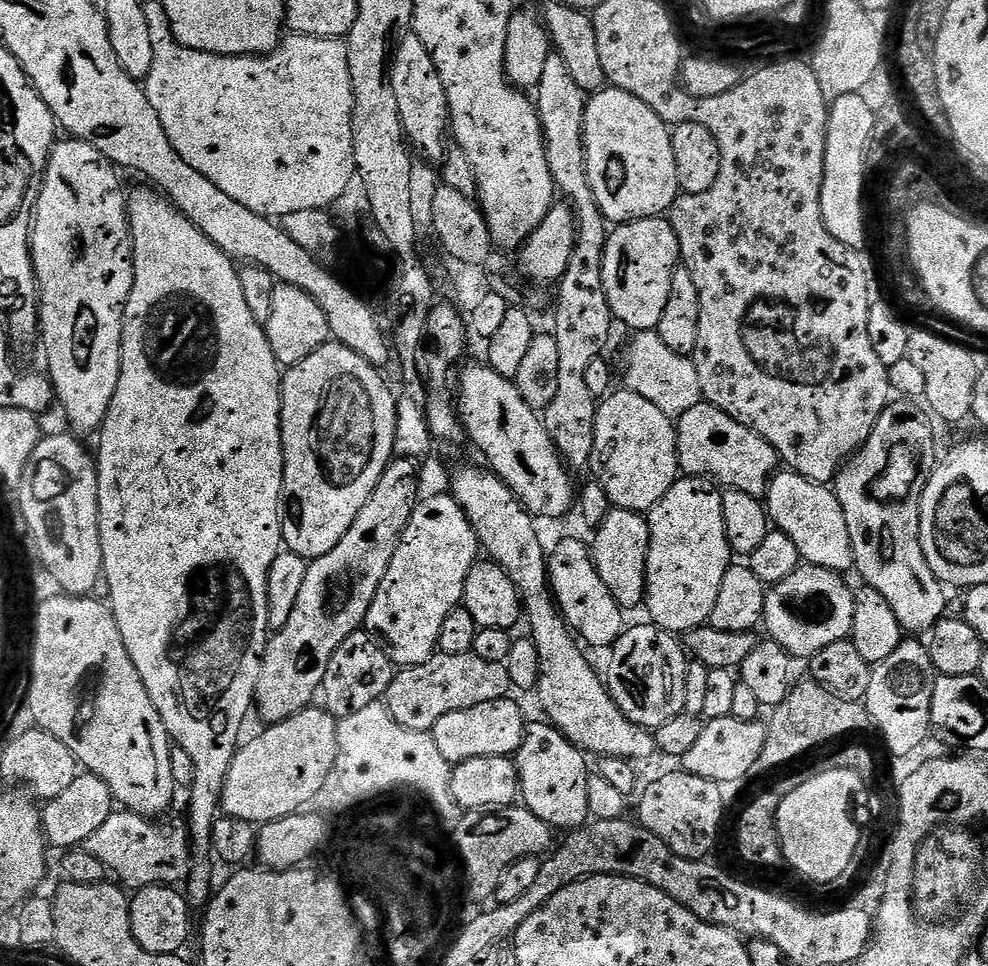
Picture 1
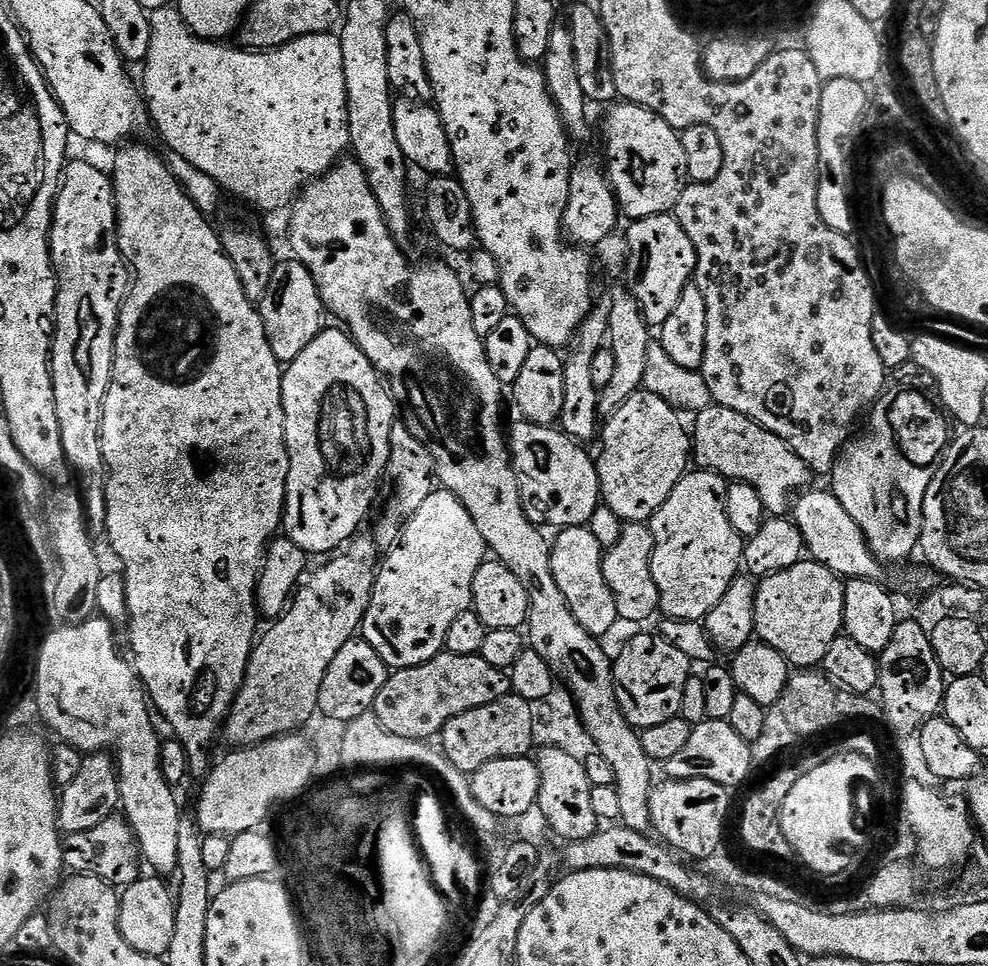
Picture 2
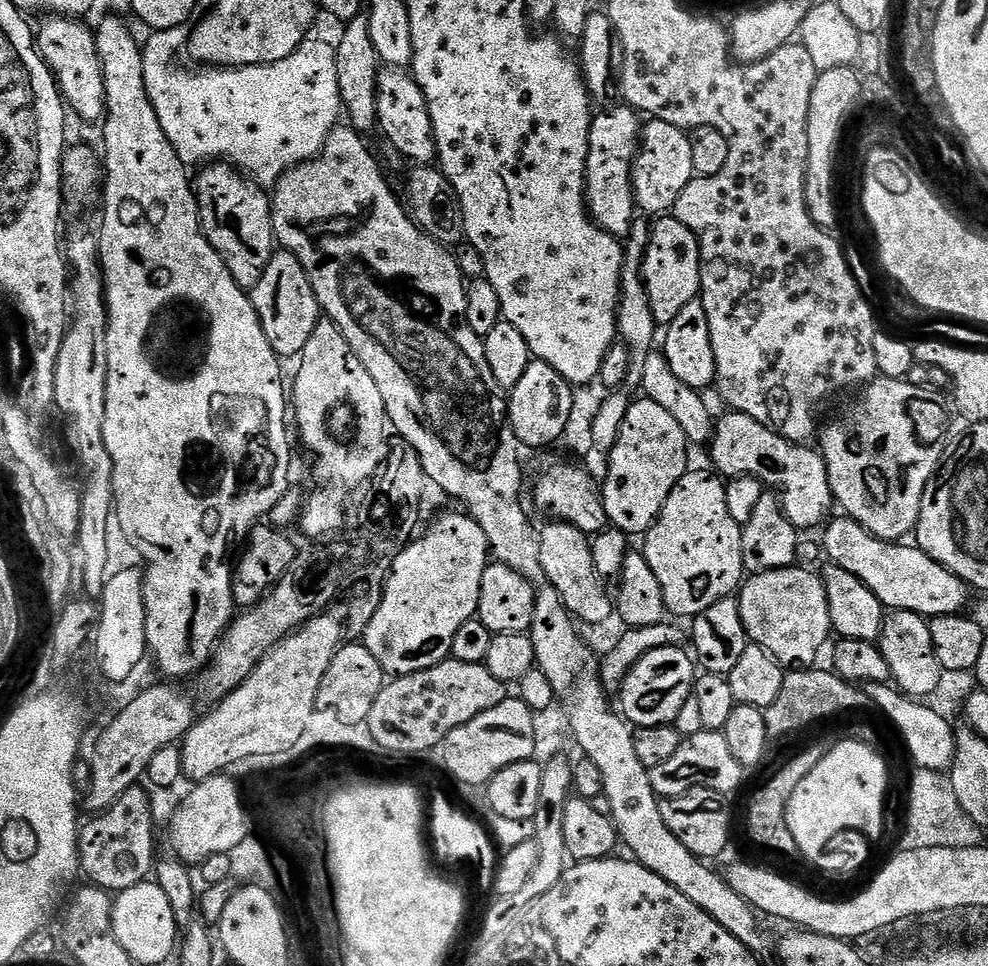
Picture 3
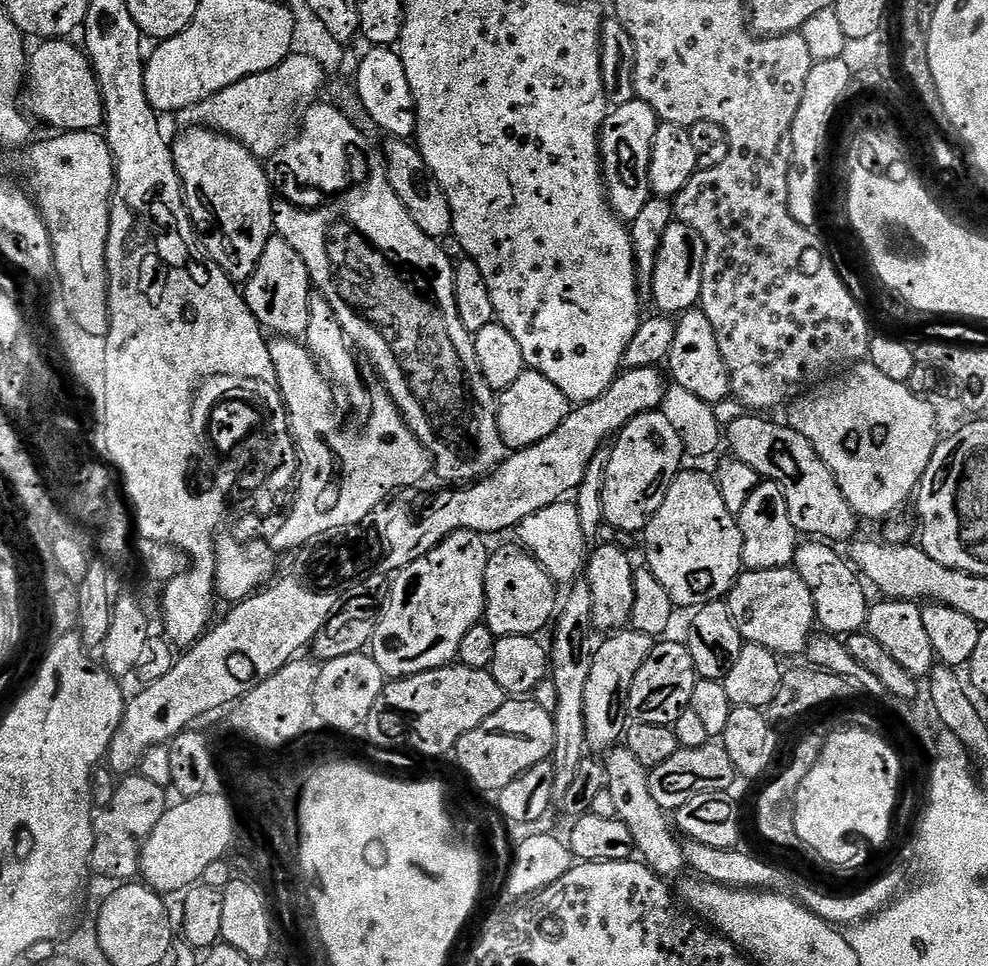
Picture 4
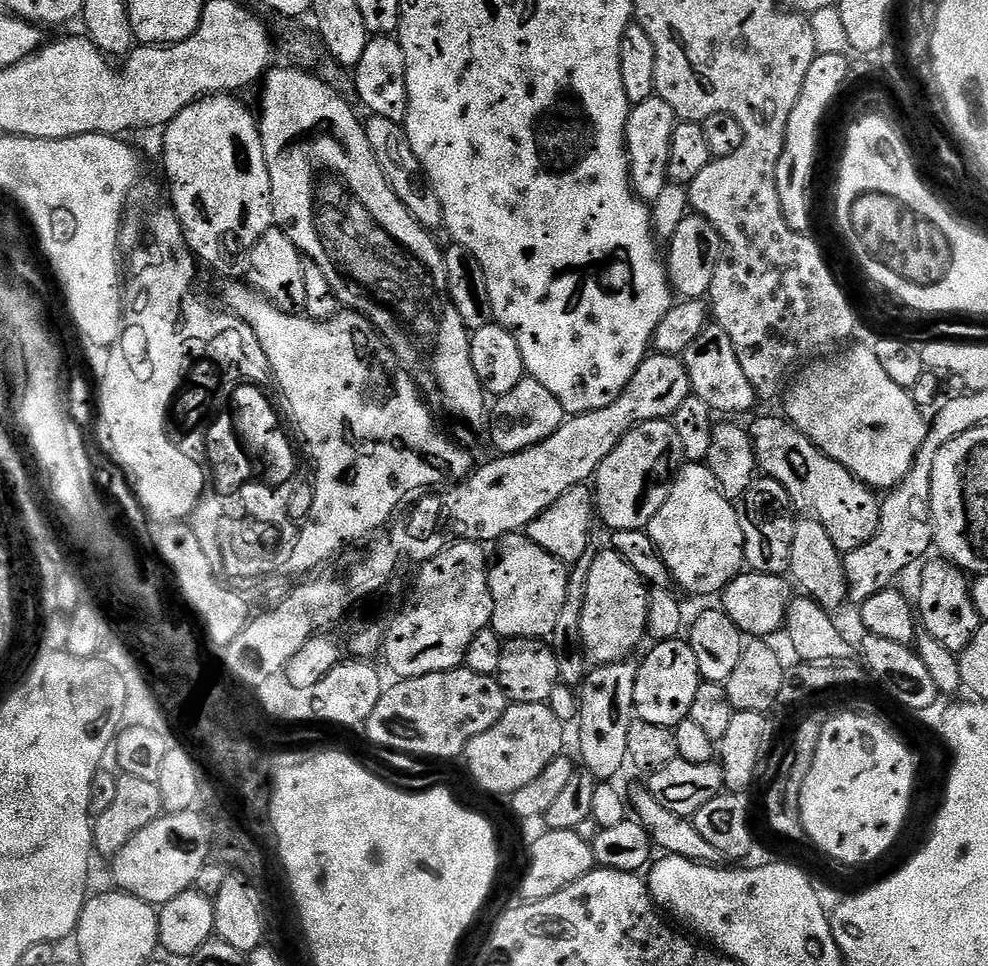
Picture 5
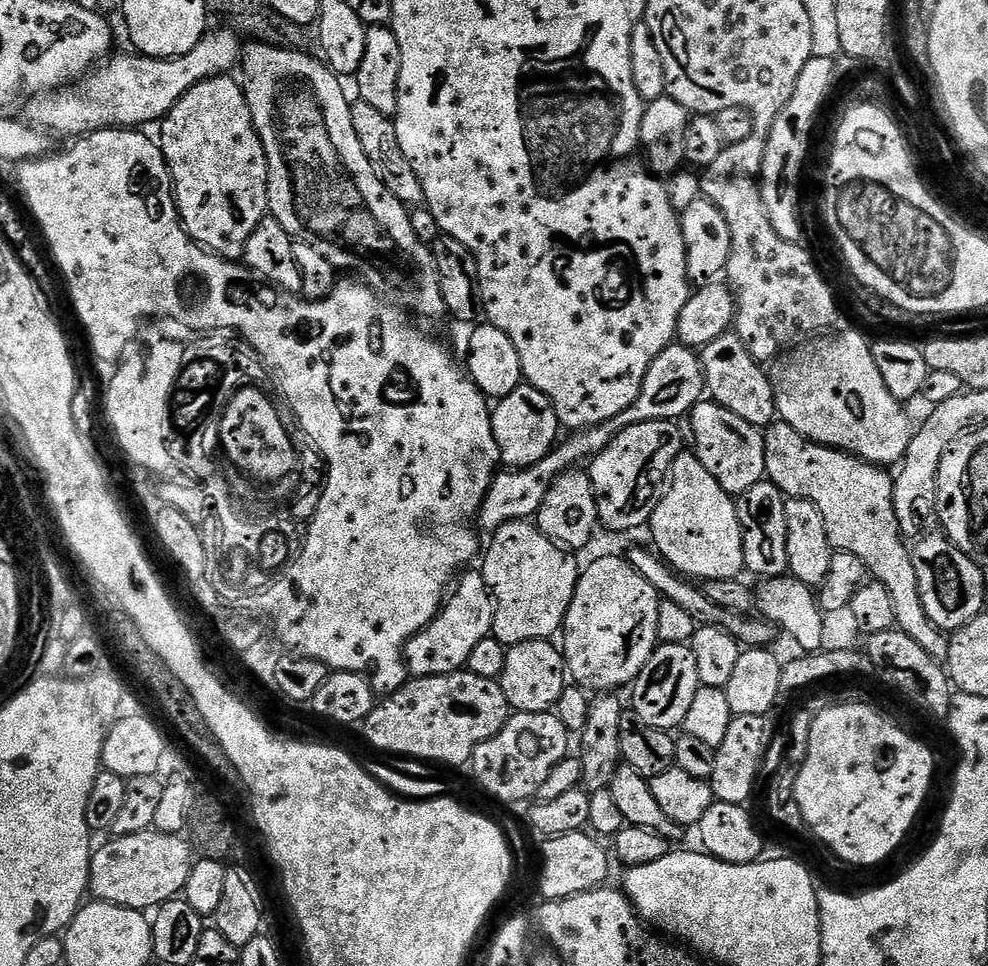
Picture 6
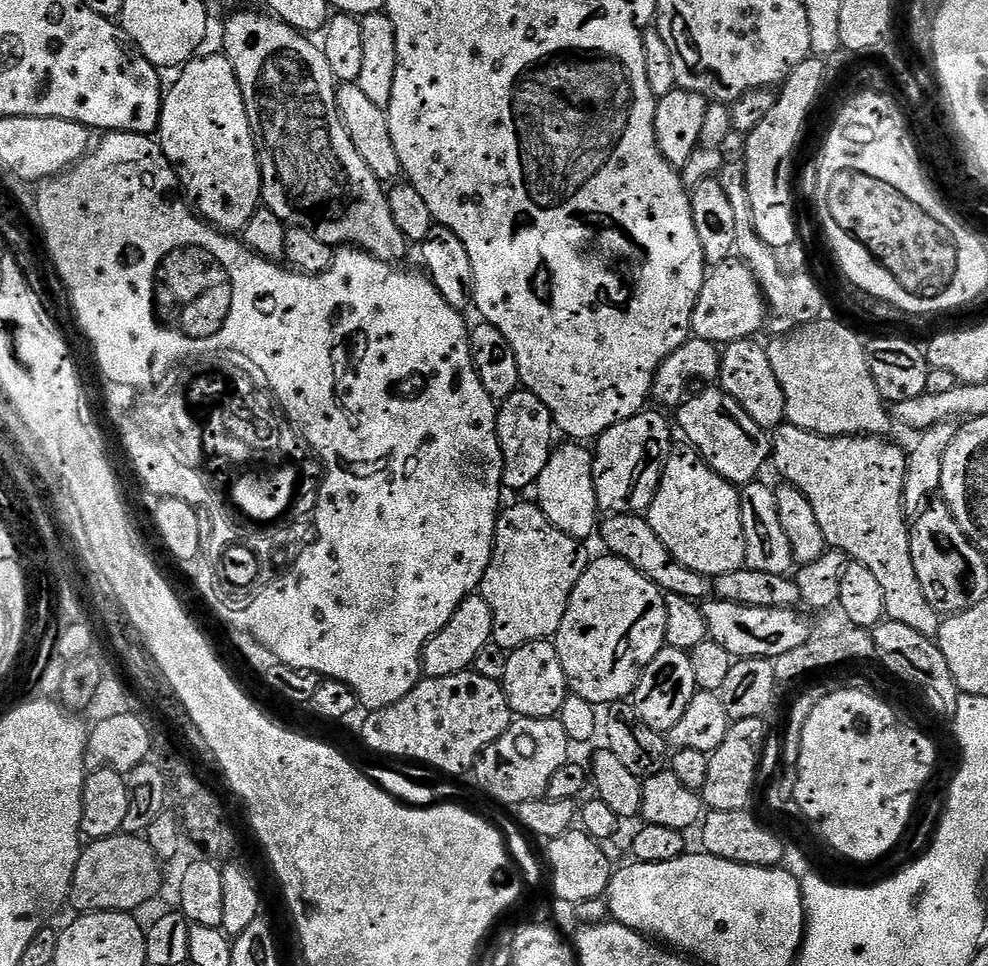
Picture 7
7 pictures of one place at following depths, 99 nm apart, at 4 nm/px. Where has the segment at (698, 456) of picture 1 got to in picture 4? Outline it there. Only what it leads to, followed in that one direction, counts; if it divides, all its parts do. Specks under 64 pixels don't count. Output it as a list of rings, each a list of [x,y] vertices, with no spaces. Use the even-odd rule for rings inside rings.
[[[749,414],[727,425],[726,444],[732,447],[731,455],[753,468],[763,479],[773,480],[782,489],[790,510],[790,522],[794,522],[797,533],[804,535],[805,532],[805,537],[819,538],[824,542],[851,541],[857,535],[858,517],[826,462],[822,462],[814,446],[802,438],[802,434],[795,432],[787,423],[775,424],[768,419],[772,418]]]

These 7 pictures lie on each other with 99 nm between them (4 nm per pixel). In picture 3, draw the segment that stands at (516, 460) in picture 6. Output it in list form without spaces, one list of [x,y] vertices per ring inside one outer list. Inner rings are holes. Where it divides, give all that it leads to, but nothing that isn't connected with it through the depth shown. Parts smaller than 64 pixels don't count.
[[[537,359],[526,366],[526,374],[522,374],[518,386],[511,388],[508,396],[508,422],[525,449],[544,448],[567,430],[572,420],[572,392],[573,385],[564,381],[554,366]]]

